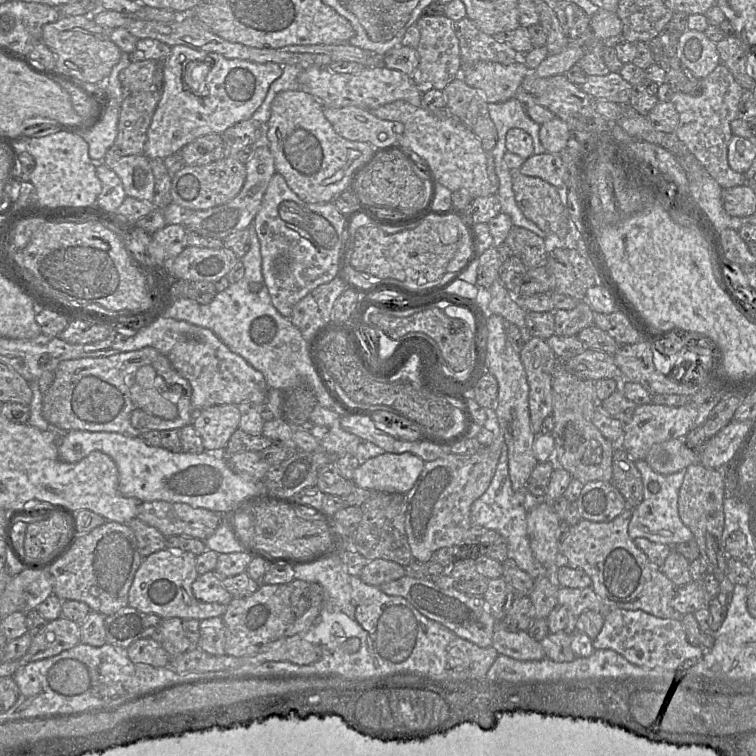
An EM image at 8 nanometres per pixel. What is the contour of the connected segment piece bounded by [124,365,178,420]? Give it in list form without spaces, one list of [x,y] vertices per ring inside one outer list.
[[[142,366],[134,374],[128,374],[124,382],[130,390],[130,397],[132,401],[138,406],[138,408],[148,412],[151,415],[165,419],[173,420],[178,416],[177,406],[168,399],[165,399],[161,393],[158,391],[158,387],[153,385],[153,379],[157,376],[155,375],[155,370],[151,366]]]

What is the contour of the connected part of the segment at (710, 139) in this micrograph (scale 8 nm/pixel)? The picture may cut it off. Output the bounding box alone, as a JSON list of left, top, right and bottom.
[670,63,746,189]

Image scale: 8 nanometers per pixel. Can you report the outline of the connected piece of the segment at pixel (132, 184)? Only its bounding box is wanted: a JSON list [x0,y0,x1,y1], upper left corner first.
[103,145,155,202]

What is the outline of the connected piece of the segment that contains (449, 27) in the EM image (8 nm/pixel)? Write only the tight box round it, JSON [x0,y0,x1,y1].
[411,14,461,93]

